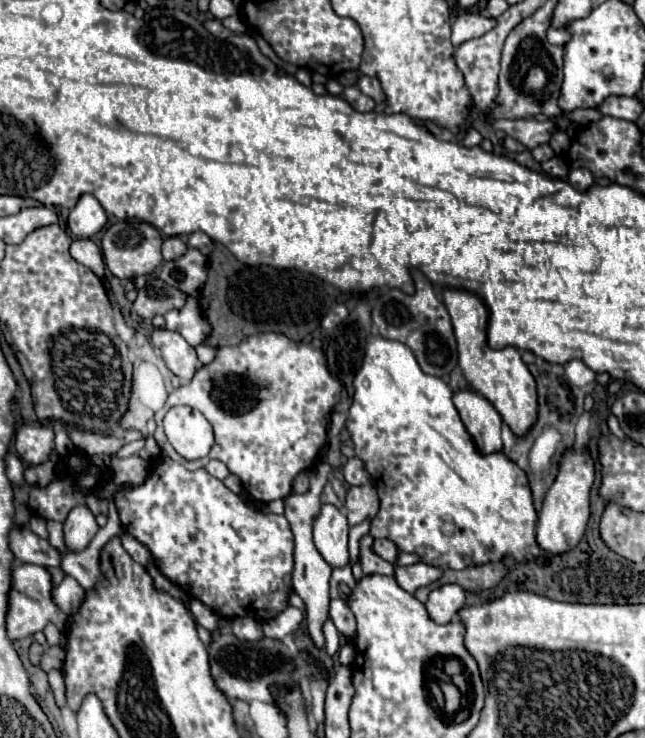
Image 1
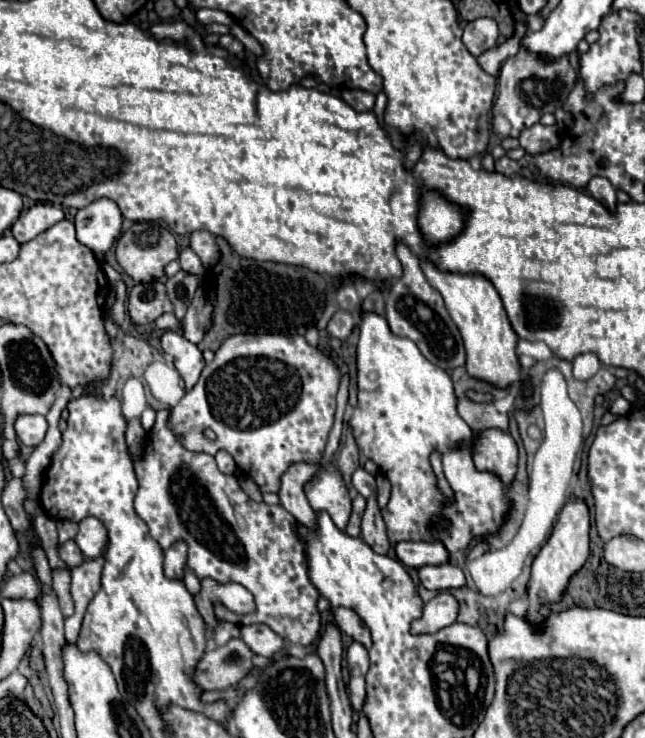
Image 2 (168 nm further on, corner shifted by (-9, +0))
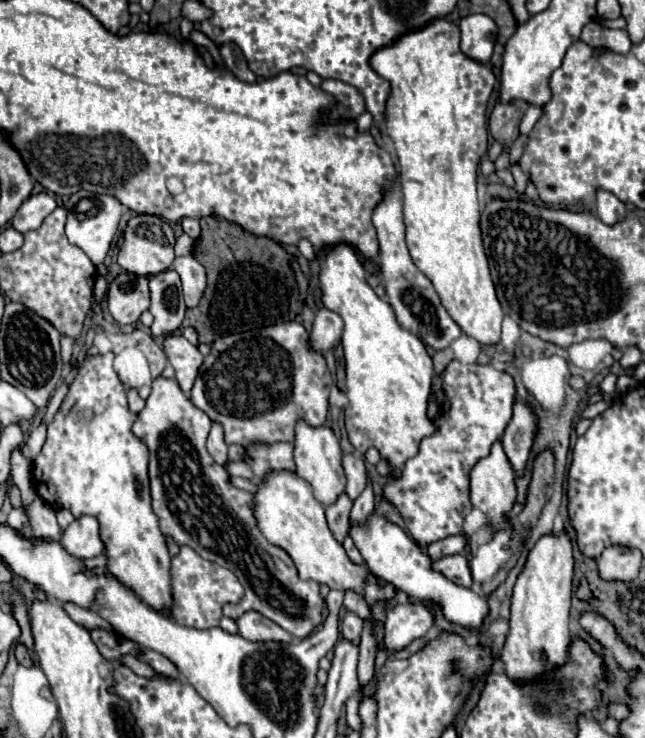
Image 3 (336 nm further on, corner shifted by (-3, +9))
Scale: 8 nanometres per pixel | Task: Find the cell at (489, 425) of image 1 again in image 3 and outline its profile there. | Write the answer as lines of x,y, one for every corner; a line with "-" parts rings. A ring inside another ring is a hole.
496,441
488,453
488,457
480,459
472,471
470,471
470,501
474,507
486,513
486,519
490,525
496,525
498,529
508,527
506,513
512,509
516,501
516,485
514,485
514,469
508,463
508,457
504,455
502,443

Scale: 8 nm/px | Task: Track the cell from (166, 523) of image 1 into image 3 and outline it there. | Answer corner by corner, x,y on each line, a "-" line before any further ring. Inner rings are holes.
158,377
152,383
152,393
146,399
146,407
138,413
136,423
132,425
132,433
140,439
150,451
148,475
150,475
150,495
152,495
152,511
160,521
160,531
174,537
180,547
192,547
202,559
208,559
220,567
230,569
238,575
238,581
246,589
246,597
238,605
224,605
222,615
230,619
238,619
246,611
258,611
264,617
272,619
276,625
284,627
290,635
304,639
314,629
322,625
322,609
326,607
324,599
320,599
316,581
302,581
298,571
286,551
280,547
272,547
260,535
260,527
256,527
256,515
252,511
254,495
238,489
230,483
230,475
226,467
214,463
214,459
206,451
206,439
212,421
204,411
194,407
190,399
182,393
174,379

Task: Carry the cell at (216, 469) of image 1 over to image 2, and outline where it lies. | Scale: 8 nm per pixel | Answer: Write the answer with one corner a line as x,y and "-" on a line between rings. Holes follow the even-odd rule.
218,450
218,454
216,454
216,464
218,464
220,472
224,472
224,474
232,474
234,468
236,468
234,458
232,458
226,450

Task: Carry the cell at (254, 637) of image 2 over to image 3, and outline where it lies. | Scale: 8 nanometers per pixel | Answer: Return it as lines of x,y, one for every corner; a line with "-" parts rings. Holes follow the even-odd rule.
258,611
244,613
242,617
236,619
236,623
238,623
238,633
244,639
252,639
252,641
280,641
280,643
292,641
292,635
288,631
284,631
282,627
278,627
276,623
272,623
264,615
260,615

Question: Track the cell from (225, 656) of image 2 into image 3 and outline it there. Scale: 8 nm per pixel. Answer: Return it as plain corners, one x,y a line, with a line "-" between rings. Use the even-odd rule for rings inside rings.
144,649
144,653
138,659
150,663
162,675
180,675
180,671
176,671
176,665
168,657
164,657
164,655
160,655
160,653
152,651
152,649

